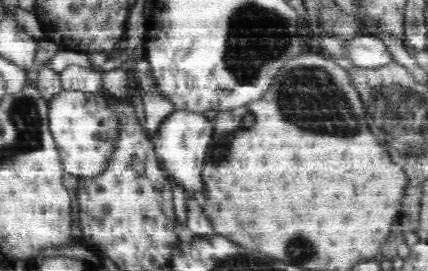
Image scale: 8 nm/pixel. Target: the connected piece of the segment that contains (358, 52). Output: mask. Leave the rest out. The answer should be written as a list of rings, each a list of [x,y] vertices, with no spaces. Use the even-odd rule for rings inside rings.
[[[361,34],[344,47],[349,59],[360,68],[382,68],[395,62],[387,46],[372,35]]]

